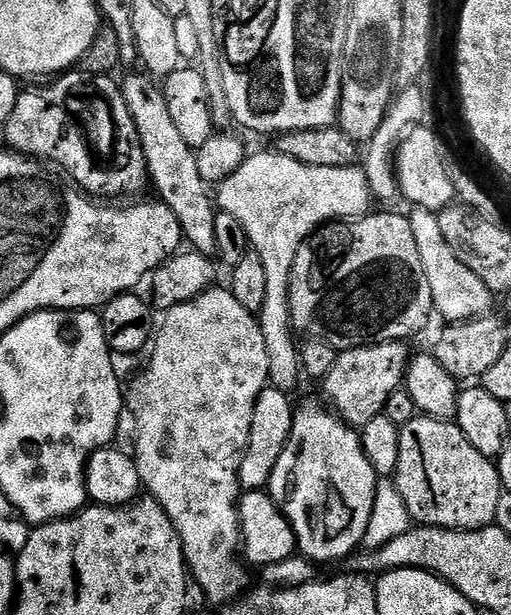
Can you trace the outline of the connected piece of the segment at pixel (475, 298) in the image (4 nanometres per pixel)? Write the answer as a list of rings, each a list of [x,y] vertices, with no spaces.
[[[412,208],[409,220],[413,227],[413,239],[417,239],[417,255],[421,255],[421,267],[425,271],[425,279],[429,279],[431,304],[434,312],[444,317],[444,322],[458,323],[460,321],[473,321],[490,314],[491,297],[493,291],[485,287],[465,263],[461,263],[459,254],[451,248],[451,244],[441,235],[441,225],[436,210]]]

